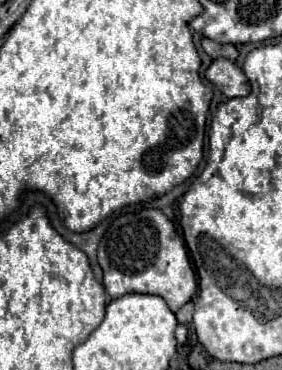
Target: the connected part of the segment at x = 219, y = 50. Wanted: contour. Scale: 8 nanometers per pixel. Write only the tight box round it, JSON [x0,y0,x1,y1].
[201,38,237,62]

